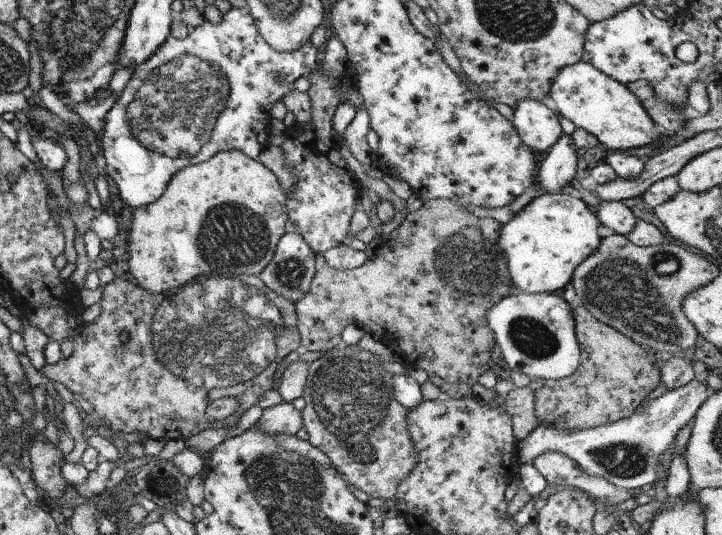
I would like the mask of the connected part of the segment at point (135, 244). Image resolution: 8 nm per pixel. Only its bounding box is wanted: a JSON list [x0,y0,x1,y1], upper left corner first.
[127,150,288,294]

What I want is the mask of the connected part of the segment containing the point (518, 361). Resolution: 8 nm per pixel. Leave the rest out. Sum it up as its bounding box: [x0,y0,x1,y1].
[486,292,580,379]

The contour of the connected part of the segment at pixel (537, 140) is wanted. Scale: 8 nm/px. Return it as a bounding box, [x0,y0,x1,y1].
[511,100,563,153]

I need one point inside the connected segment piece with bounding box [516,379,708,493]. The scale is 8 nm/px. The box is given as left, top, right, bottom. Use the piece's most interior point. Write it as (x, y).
(625, 453)

